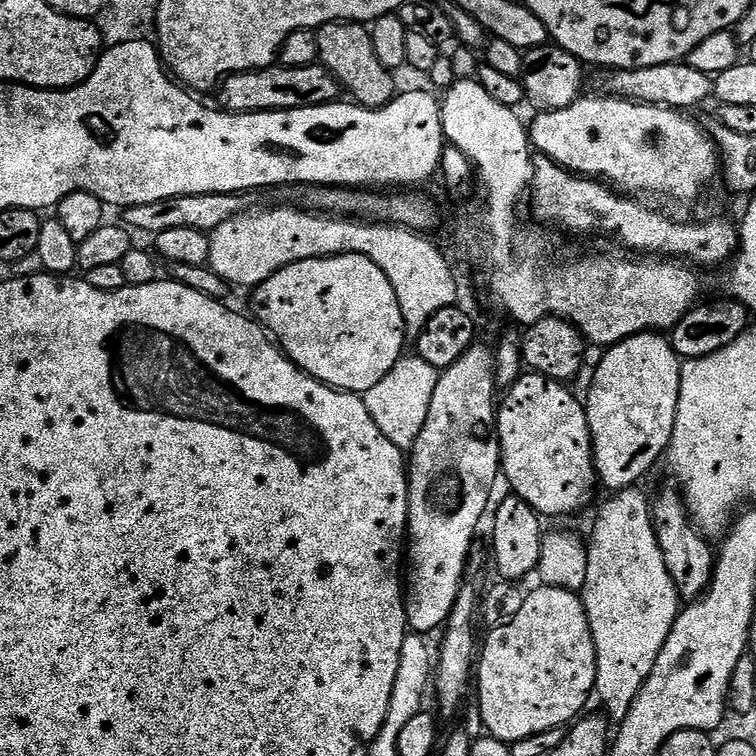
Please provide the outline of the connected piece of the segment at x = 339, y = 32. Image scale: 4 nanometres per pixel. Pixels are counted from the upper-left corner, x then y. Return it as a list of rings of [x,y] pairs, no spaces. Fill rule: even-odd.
[[[337,22],[324,24],[316,32],[316,41],[320,51],[319,63],[334,74],[341,89],[348,92],[355,103],[363,108],[385,108],[398,94],[393,73],[382,62],[378,62],[378,54],[374,54],[372,33],[363,24]]]

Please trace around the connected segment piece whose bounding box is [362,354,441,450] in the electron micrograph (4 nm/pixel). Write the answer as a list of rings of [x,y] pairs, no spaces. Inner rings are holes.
[[[415,354],[405,355],[369,392],[363,393],[364,405],[368,407],[370,418],[402,450],[411,450],[426,426],[426,414],[430,414],[430,398],[434,398],[434,386],[438,386],[441,369],[430,366],[430,362],[420,359]]]

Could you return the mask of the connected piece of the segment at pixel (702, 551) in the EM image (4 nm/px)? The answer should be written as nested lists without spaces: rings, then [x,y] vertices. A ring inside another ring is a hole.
[[[664,492],[657,500],[651,501],[652,523],[656,526],[658,546],[664,551],[666,568],[670,570],[670,576],[674,578],[680,600],[691,602],[699,600],[710,586],[716,569],[717,553],[708,545],[709,537],[694,523],[687,503],[677,493],[676,496],[672,492]]]

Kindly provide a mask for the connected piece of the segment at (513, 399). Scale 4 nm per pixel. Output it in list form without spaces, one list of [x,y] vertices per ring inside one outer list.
[[[524,374],[519,380],[512,383],[511,388],[503,393],[498,404],[496,413],[496,432],[500,436],[500,458],[502,461],[503,479],[508,479],[508,484],[515,495],[521,496],[532,509],[539,512],[541,517],[548,516],[568,516],[571,512],[576,512],[592,496],[592,491],[598,488],[598,477],[596,475],[596,461],[592,455],[592,431],[588,428],[588,413],[585,405],[576,401],[576,396],[571,392],[571,387],[565,386],[559,380],[552,380],[543,374]]]

